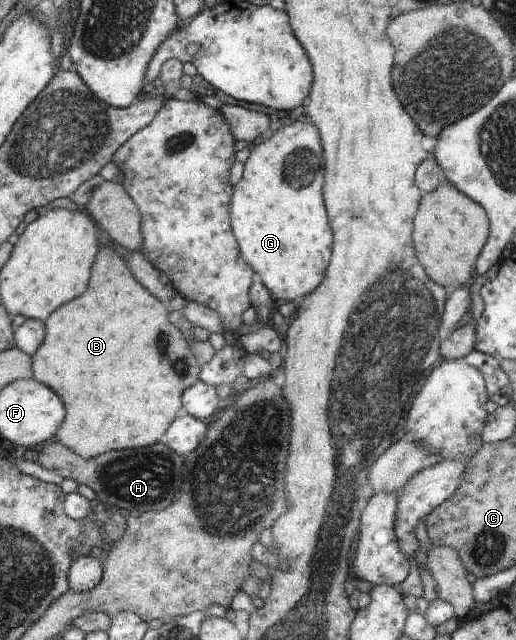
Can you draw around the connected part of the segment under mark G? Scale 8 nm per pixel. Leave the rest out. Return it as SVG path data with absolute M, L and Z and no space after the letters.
M304 122L276 124L274 134L264 142L259 140L250 145L250 150L244 175L233 188L230 200L230 222L240 254L275 300L292 301L306 297L324 279L333 246L333 233L322 198L324 156L318 130Z

